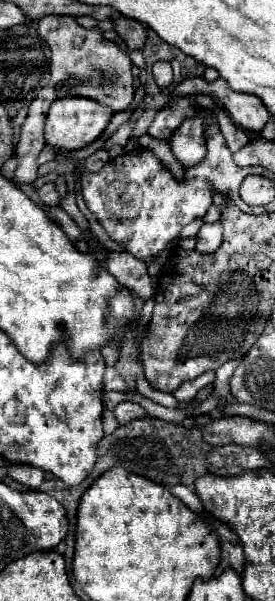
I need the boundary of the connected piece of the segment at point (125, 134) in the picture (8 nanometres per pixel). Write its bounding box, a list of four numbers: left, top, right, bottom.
[103,119,135,151]

